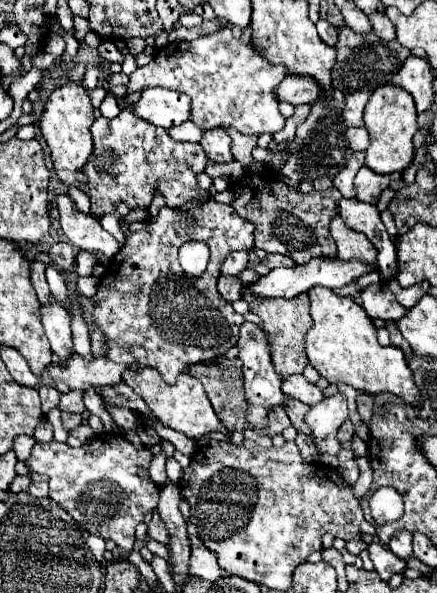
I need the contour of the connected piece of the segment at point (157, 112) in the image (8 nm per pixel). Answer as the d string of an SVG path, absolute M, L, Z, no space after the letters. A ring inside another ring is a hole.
M146 89L138 103L132 105L136 117L160 125L172 127L188 121L190 117L190 99L184 93L172 89Z

